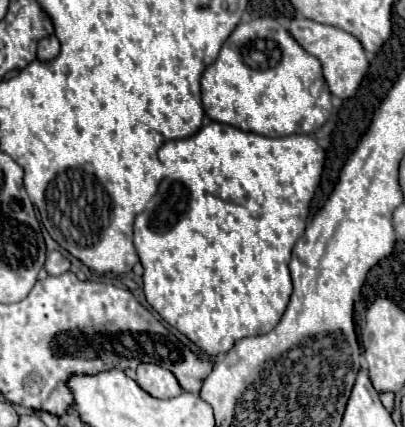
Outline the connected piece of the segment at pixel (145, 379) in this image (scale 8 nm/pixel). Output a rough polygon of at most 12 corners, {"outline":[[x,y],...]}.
{"outline":[[141,363],[141,389],[157,399],[183,393],[175,375],[159,365]]}

